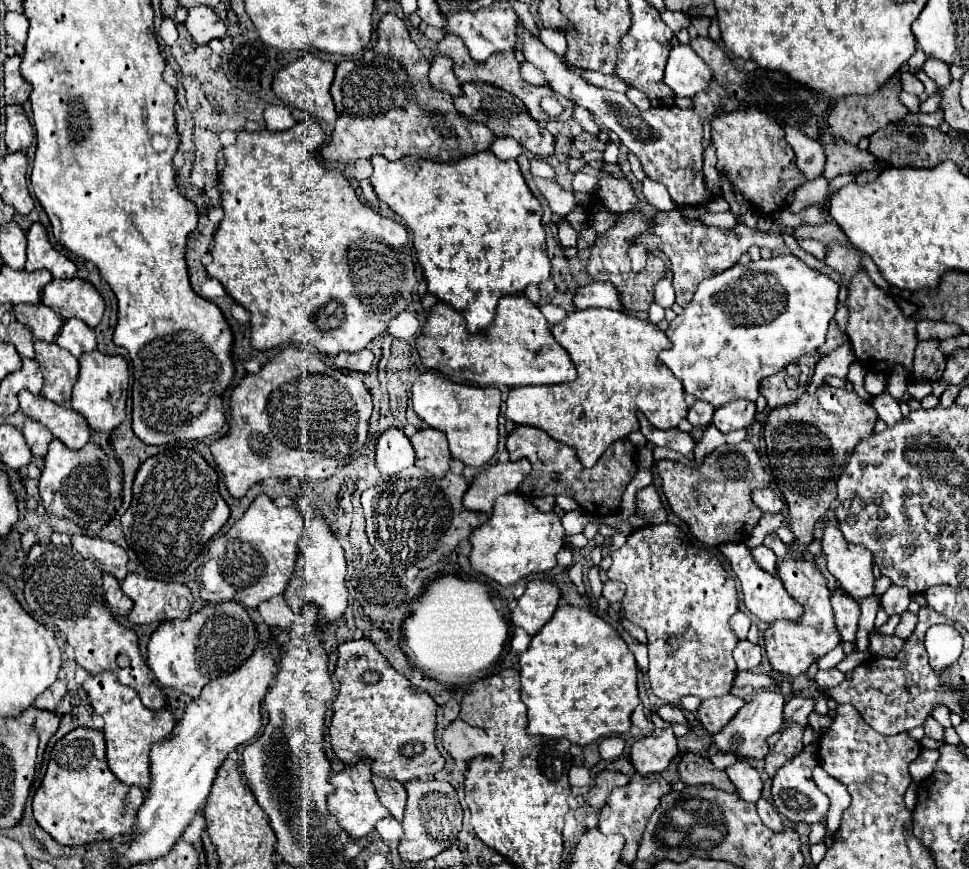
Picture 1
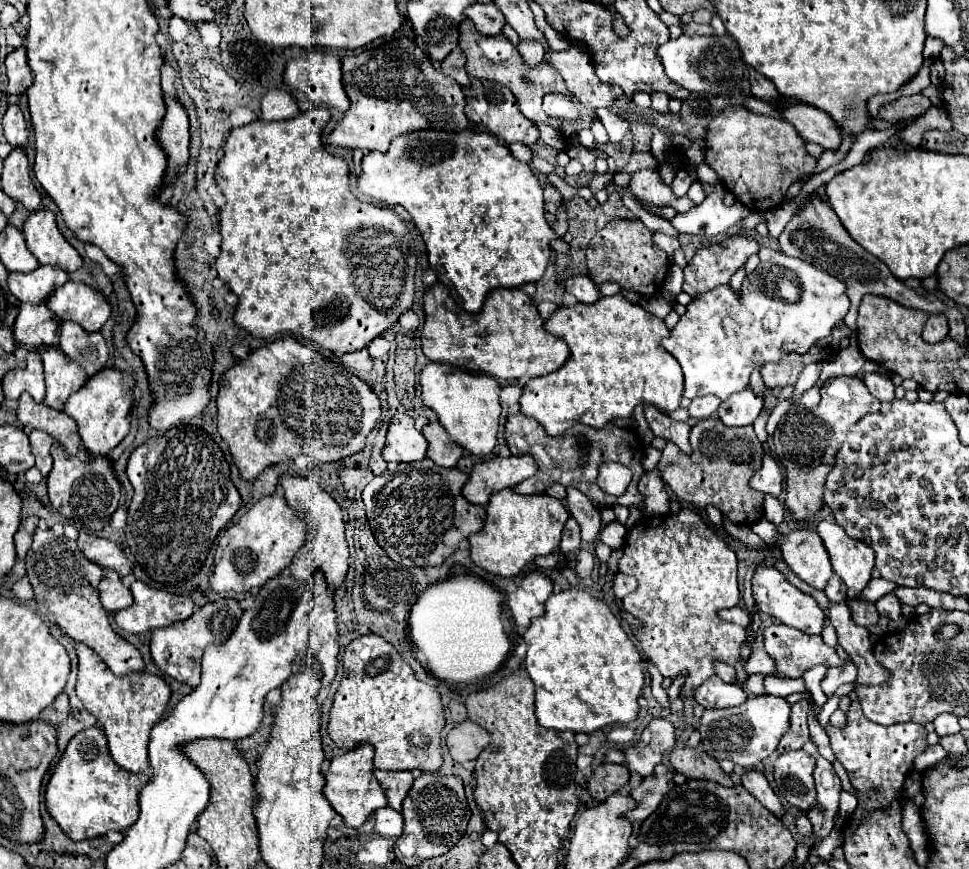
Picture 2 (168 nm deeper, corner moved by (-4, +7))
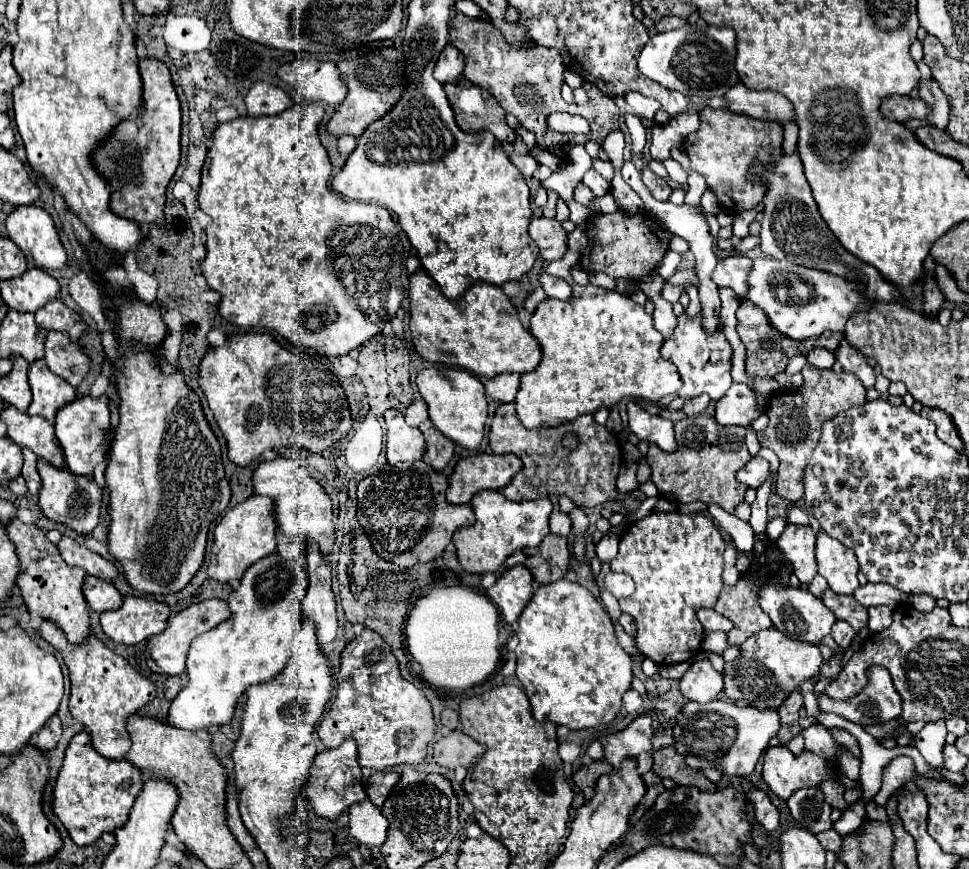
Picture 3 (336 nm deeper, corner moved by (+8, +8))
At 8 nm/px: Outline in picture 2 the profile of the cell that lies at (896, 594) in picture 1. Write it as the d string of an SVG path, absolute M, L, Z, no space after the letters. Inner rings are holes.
M885 594L881 600L877 600L877 610L881 616L887 616L889 620L901 620L903 612L901 612L901 602L895 594Z

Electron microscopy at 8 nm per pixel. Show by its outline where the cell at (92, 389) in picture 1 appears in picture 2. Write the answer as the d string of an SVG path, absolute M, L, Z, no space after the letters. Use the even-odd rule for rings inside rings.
M105 368L93 378L89 378L89 382L85 382L81 390L69 396L63 412L77 422L77 432L87 454L109 456L113 448L127 436L131 426L129 410L133 404L133 386L135 380L131 374L119 372L115 368Z

